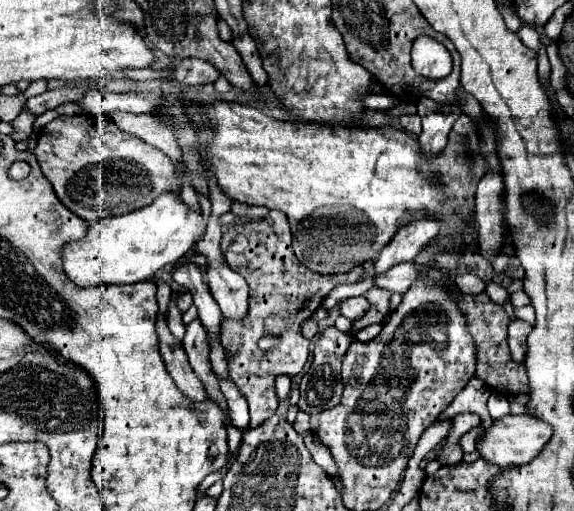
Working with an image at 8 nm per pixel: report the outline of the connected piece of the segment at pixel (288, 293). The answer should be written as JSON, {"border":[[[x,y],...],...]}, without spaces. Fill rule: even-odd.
{"border":[[[274,210],[254,222],[228,228],[222,236],[222,252],[230,268],[238,270],[250,286],[246,320],[224,320],[220,328],[220,344],[226,352],[230,378],[234,380],[242,396],[248,400],[252,428],[258,428],[278,408],[274,392],[276,376],[286,374],[292,378],[302,372],[308,360],[310,340],[306,340],[300,332],[302,322],[306,322],[322,306],[324,298],[334,286],[360,280],[364,270],[354,268],[348,274],[318,274],[310,268],[304,268],[294,256],[286,216]],[[262,336],[278,336],[278,348],[262,352],[258,348],[258,340]]]}

